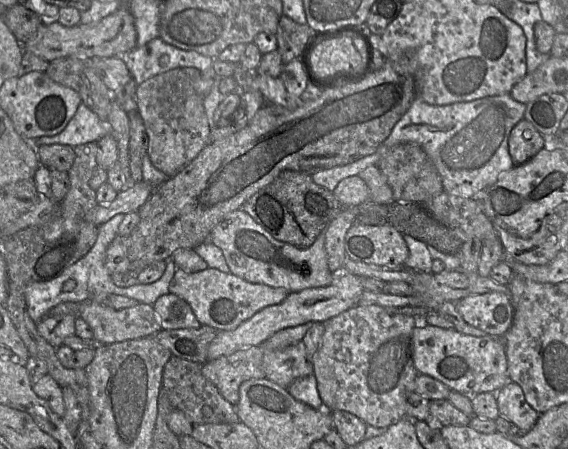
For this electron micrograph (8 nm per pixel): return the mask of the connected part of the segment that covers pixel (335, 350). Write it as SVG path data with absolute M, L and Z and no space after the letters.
M356 305L324 322L322 341L311 358L324 408L347 411L377 428L388 428L405 417L406 402L419 374L413 362L413 331L419 324L416 316L394 314L379 305Z

